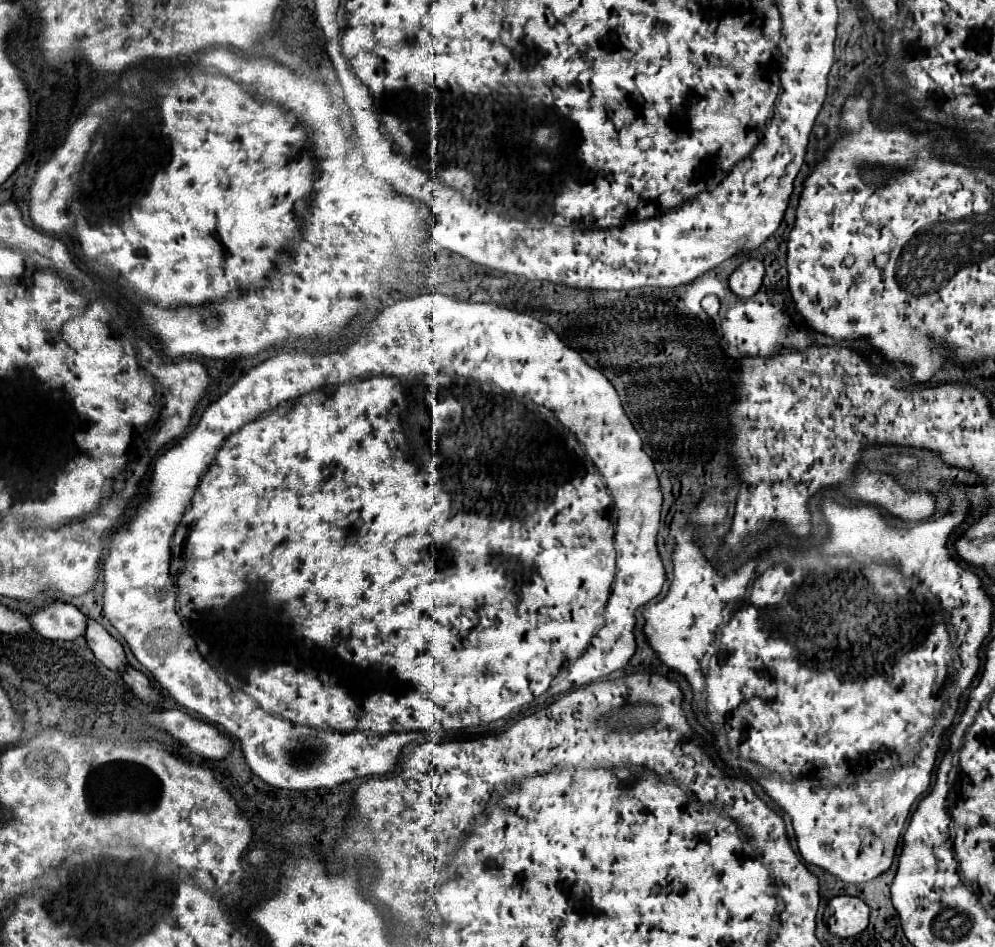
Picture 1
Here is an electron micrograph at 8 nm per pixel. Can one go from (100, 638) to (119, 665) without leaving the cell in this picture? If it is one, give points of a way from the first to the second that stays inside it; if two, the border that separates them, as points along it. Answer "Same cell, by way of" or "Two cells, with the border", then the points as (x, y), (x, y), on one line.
Same cell, by way of (109, 652)

